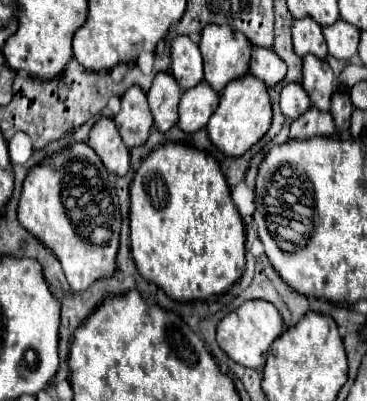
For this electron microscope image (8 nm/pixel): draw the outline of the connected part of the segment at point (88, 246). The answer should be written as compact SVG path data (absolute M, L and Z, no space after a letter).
M71 144L63 152L31 168L23 182L17 214L19 224L57 254L67 282L75 292L87 290L93 282L109 278L115 272L121 232L115 178L111 178L89 146Z

